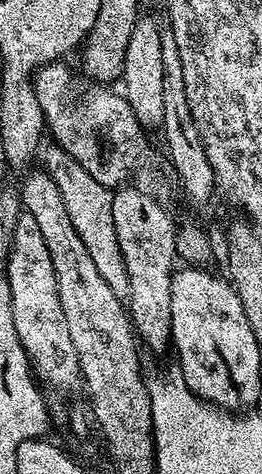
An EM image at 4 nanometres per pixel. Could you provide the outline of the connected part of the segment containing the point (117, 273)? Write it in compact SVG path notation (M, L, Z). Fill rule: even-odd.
M54 144L47 145L41 150L41 162L43 158L41 166L60 189L73 228L80 234L93 258L93 263L97 264L97 270L108 282L108 286L118 292L126 291L128 289L126 266L118 248L117 236L114 235L112 191L106 186L97 184L97 180L93 180L93 176L89 176L89 172L85 172L85 168L81 168L81 164L77 164L77 160L69 156L69 152Z

